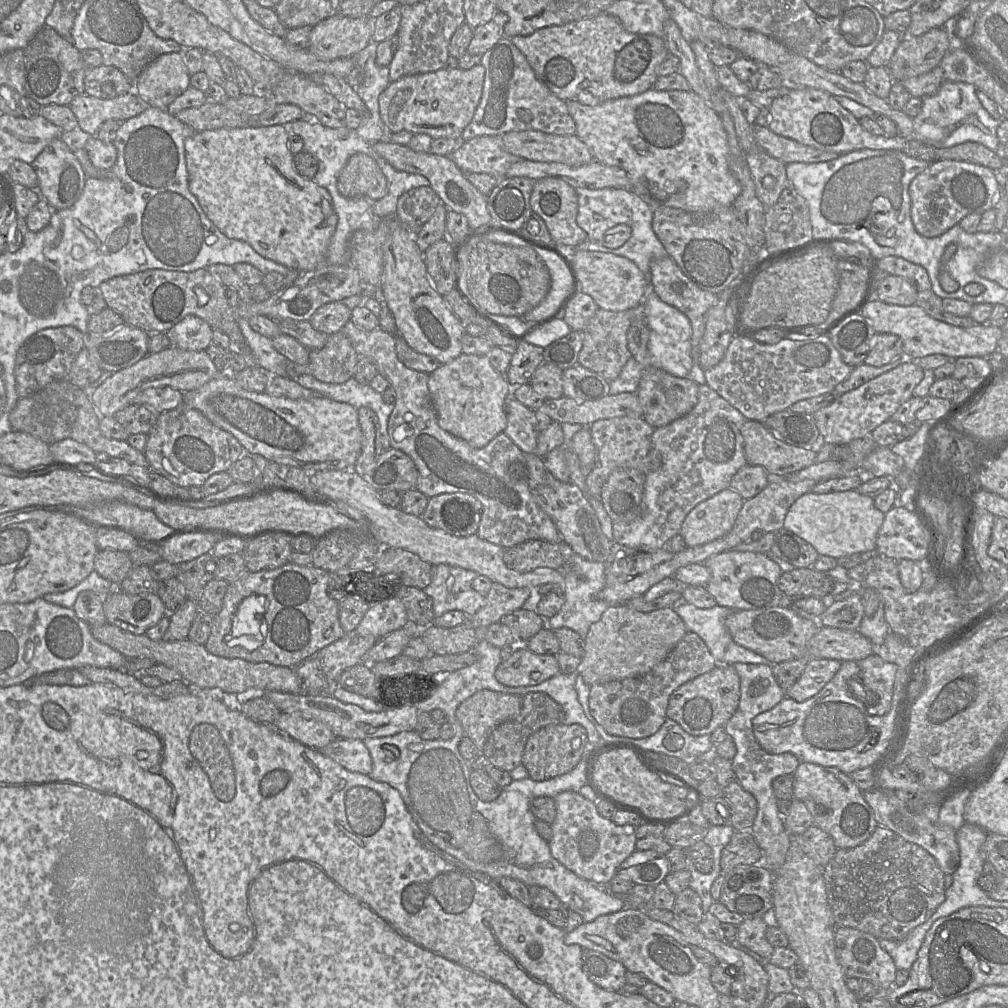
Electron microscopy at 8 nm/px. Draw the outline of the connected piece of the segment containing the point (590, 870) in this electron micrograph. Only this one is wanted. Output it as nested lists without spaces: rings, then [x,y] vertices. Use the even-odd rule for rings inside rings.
[[[564,791],[553,797],[556,817],[550,824],[552,837],[549,846],[552,856],[566,868],[595,885],[606,886],[616,874],[621,863],[636,850],[636,830],[632,825],[617,825],[611,819],[602,817],[595,804],[579,792]]]

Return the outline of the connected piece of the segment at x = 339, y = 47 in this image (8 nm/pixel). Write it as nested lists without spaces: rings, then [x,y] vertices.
[[[334,13],[312,26],[307,49],[322,60],[352,57],[372,43],[374,19]]]

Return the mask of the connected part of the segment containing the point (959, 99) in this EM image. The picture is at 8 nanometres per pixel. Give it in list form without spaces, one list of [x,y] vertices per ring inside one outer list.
[[[944,82],[935,94],[922,97],[922,109],[913,118],[913,132],[907,139],[936,147],[952,147],[965,142],[977,142],[996,152],[1000,120],[994,119],[982,106],[976,96],[976,90],[974,85],[966,82]]]

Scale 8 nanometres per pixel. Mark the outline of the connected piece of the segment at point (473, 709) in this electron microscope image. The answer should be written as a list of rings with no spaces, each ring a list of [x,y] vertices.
[[[479,690],[464,701],[456,710],[456,718],[463,728],[464,736],[470,738],[477,748],[482,748],[500,723],[516,717],[521,709],[522,696]]]

